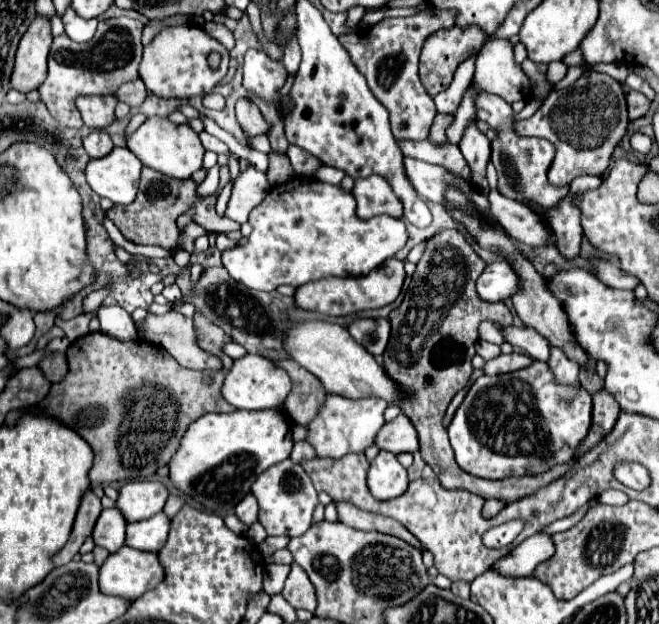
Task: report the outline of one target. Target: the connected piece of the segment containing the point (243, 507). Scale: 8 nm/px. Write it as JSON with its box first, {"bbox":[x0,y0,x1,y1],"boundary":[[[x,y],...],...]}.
{"bbox":[235,493,259,527],"boundary":[[[251,493],[245,495],[245,499],[241,499],[241,503],[237,505],[235,513],[237,513],[237,517],[239,517],[247,527],[251,527],[251,525],[259,519],[259,507],[257,507],[257,501],[253,499]]]}

